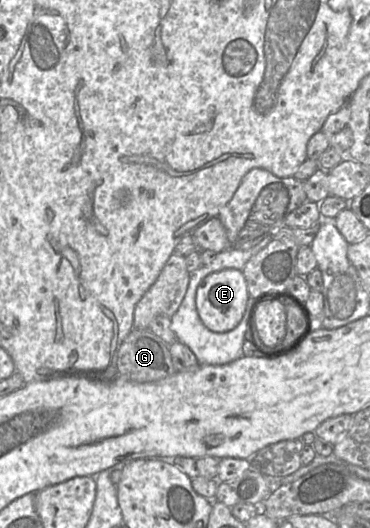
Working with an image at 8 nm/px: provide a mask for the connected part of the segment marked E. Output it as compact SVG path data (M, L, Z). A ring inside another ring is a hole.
M224 269L205 277L197 288L196 309L202 323L212 332L228 332L240 323L248 303L249 294L243 272Z

